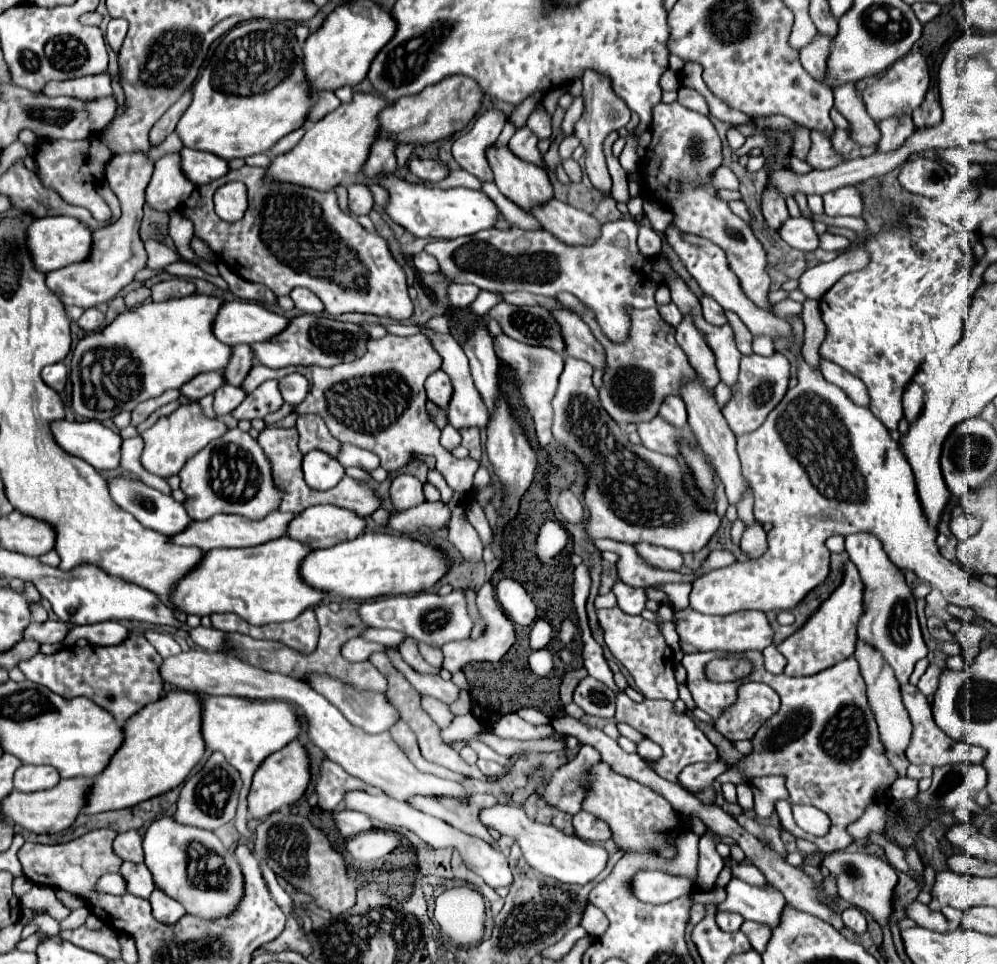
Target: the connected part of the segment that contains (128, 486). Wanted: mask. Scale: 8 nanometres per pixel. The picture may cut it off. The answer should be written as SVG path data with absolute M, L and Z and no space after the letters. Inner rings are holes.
M114 479L114 481L108 481L108 487L110 487L110 495L112 499L122 507L126 509L128 513L132 513L144 527L148 529L154 529L162 535L178 535L182 533L190 523L192 523L192 517L186 513L184 505L174 501L174 497L168 497L148 485L144 485L142 481L132 481L132 479Z

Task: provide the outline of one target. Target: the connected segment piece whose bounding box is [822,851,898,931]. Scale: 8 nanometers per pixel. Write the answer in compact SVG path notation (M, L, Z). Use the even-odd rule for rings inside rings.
M824 853L822 855L822 867L826 867L834 877L838 885L838 895L846 899L850 905L870 913L882 927L884 931L890 915L892 915L892 897L894 897L894 885L898 881L898 875L894 867L888 861L882 861L874 855L866 853Z

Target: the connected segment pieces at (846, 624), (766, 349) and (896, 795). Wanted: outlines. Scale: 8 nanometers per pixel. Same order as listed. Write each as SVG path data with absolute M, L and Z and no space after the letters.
M846 563L842 585L820 605L820 609L806 621L806 625L778 645L778 651L788 659L784 675L802 677L824 671L838 661L850 657L856 645L856 625L862 615L862 581L854 563Z
M756 337L754 339L754 353L762 355L762 357L770 357L774 353L774 345L770 339L766 337Z
M907 776L898 778L891 786L891 796L895 800L912 799L918 792L918 781Z

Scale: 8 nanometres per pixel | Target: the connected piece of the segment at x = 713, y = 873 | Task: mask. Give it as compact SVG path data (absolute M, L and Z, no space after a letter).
M710 833L700 837L700 865L698 865L698 879L704 891L710 891L718 879L718 873L722 871L724 861L716 853L716 841Z

